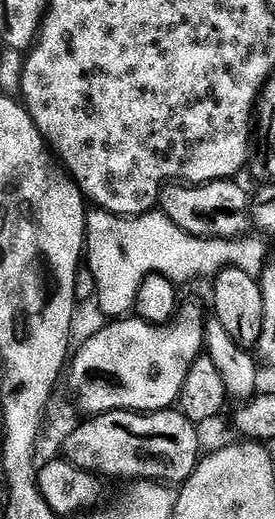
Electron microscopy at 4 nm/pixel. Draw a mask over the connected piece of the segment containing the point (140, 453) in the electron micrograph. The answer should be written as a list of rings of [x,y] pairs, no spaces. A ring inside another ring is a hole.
[[[170,408],[142,413],[136,410],[112,410],[106,414],[94,414],[86,417],[72,427],[63,447],[64,457],[79,468],[108,478],[133,478],[142,482],[160,482],[162,484],[183,484],[195,472],[198,462],[203,457],[201,438],[197,435],[198,427],[187,420],[180,409]]]

